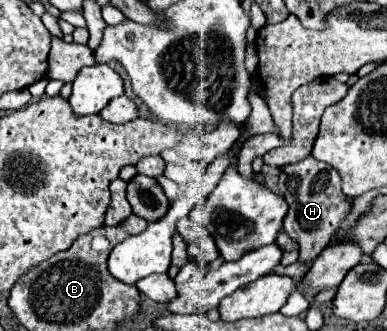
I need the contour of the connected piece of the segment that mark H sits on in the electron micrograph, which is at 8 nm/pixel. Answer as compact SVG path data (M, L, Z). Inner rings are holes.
M307 156L305 160L281 170L279 192L289 204L289 212L283 220L283 230L299 244L299 260L303 264L311 264L331 242L333 234L339 228L339 222L345 220L345 216L351 212L351 206L345 200L347 196L341 192L339 172L329 164Z

